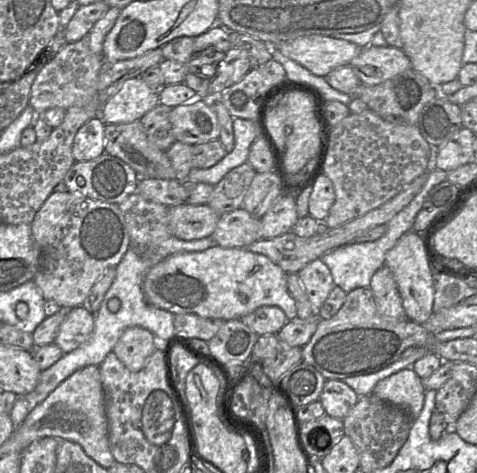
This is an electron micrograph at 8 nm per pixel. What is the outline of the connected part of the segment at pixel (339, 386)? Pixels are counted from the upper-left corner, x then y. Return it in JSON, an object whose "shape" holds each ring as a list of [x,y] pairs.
{"shape":[[[338,379],[326,380],[320,396],[325,413],[338,419],[344,419],[358,400],[358,394]]]}

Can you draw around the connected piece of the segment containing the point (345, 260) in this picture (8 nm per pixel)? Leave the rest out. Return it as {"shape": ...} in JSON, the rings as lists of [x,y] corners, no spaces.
{"shape":[[[430,167],[427,181],[422,189],[403,210],[386,224],[387,229],[382,237],[371,242],[348,243],[324,254],[321,259],[329,268],[335,285],[342,288],[347,294],[356,288],[369,287],[373,275],[384,265],[387,252],[404,234],[413,230],[415,218],[431,189],[445,180],[447,180],[446,171]]]}

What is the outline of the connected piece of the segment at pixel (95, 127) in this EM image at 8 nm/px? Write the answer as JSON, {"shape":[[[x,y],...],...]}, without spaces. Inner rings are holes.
{"shape":[[[96,116],[77,131],[72,145],[75,162],[94,160],[105,152],[105,125],[100,116]]]}

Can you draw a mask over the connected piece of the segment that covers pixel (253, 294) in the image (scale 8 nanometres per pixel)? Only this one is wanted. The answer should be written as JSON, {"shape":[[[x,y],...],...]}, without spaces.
{"shape":[[[216,244],[204,251],[170,255],[148,271],[143,291],[149,303],[173,314],[196,314],[228,321],[241,319],[261,306],[277,306],[289,320],[297,317],[296,303],[287,287],[287,273],[265,255],[246,248],[224,248]]]}

